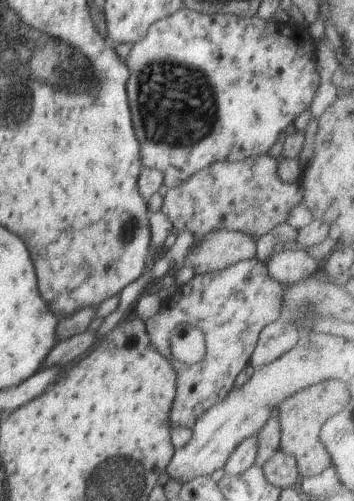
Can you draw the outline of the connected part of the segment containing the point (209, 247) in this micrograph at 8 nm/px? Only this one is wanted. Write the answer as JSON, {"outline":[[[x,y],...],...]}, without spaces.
{"outline":[[[218,229],[204,235],[204,239],[190,247],[186,264],[194,267],[194,273],[201,275],[222,271],[237,262],[256,258],[256,239],[246,233]]]}

